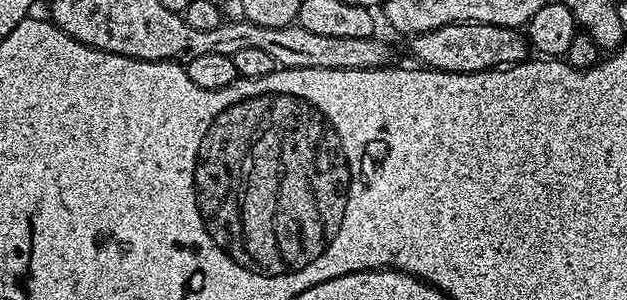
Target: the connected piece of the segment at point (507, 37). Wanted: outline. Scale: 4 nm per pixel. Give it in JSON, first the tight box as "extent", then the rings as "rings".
{"extent":[409,22,529,74],"rings":[[[463,22],[445,25],[423,34],[410,37],[409,48],[424,67],[451,74],[472,74],[473,72],[500,69],[523,62],[529,56],[526,35],[516,27],[489,23]]]}

